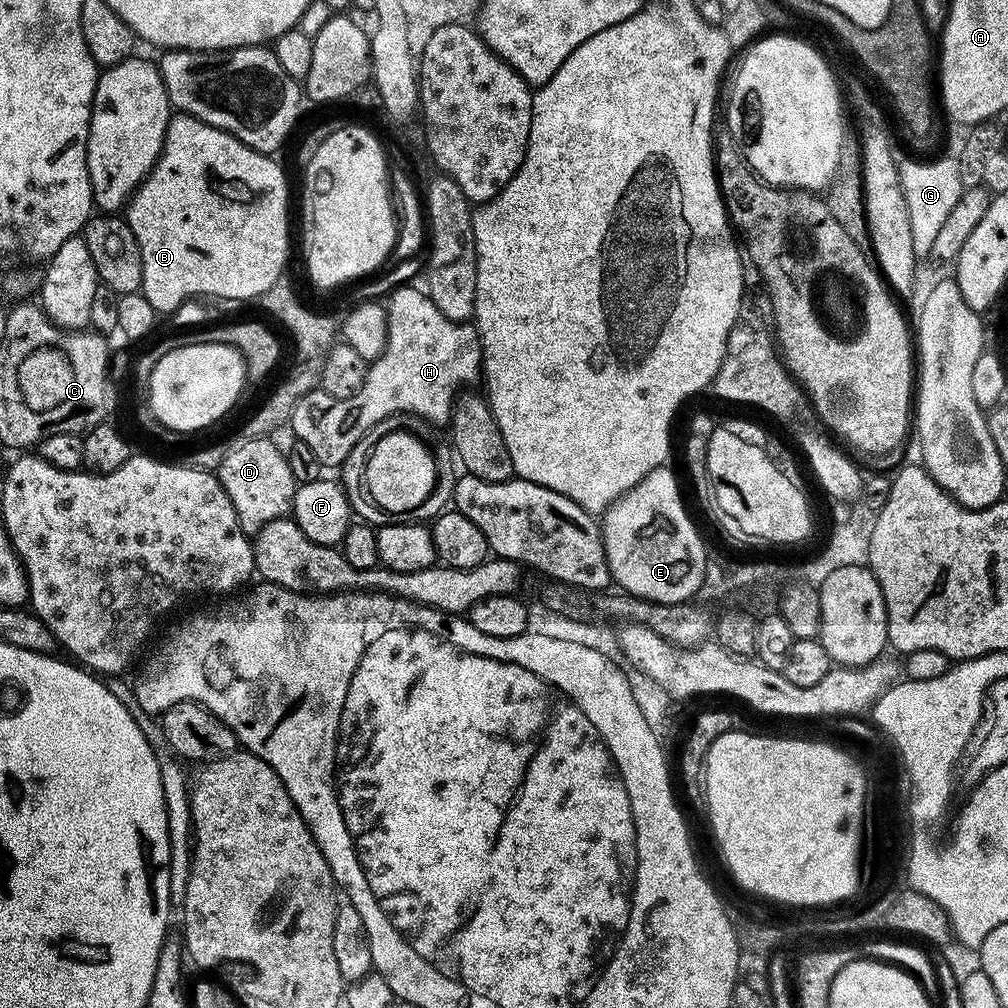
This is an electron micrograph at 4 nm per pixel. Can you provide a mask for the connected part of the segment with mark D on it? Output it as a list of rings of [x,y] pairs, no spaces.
[[[268,438],[245,439],[228,451],[218,469],[220,485],[234,506],[240,529],[249,534],[259,532],[266,522],[287,517],[298,487],[287,455],[271,442]]]

